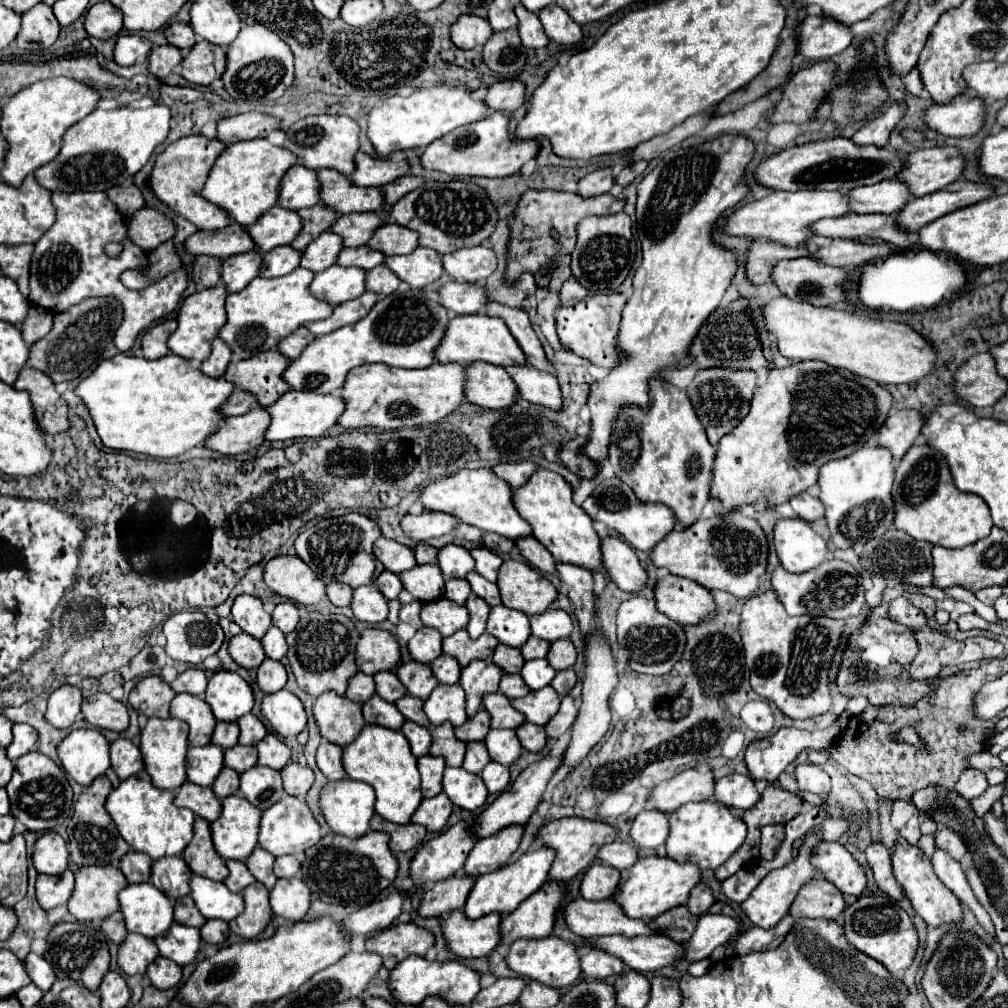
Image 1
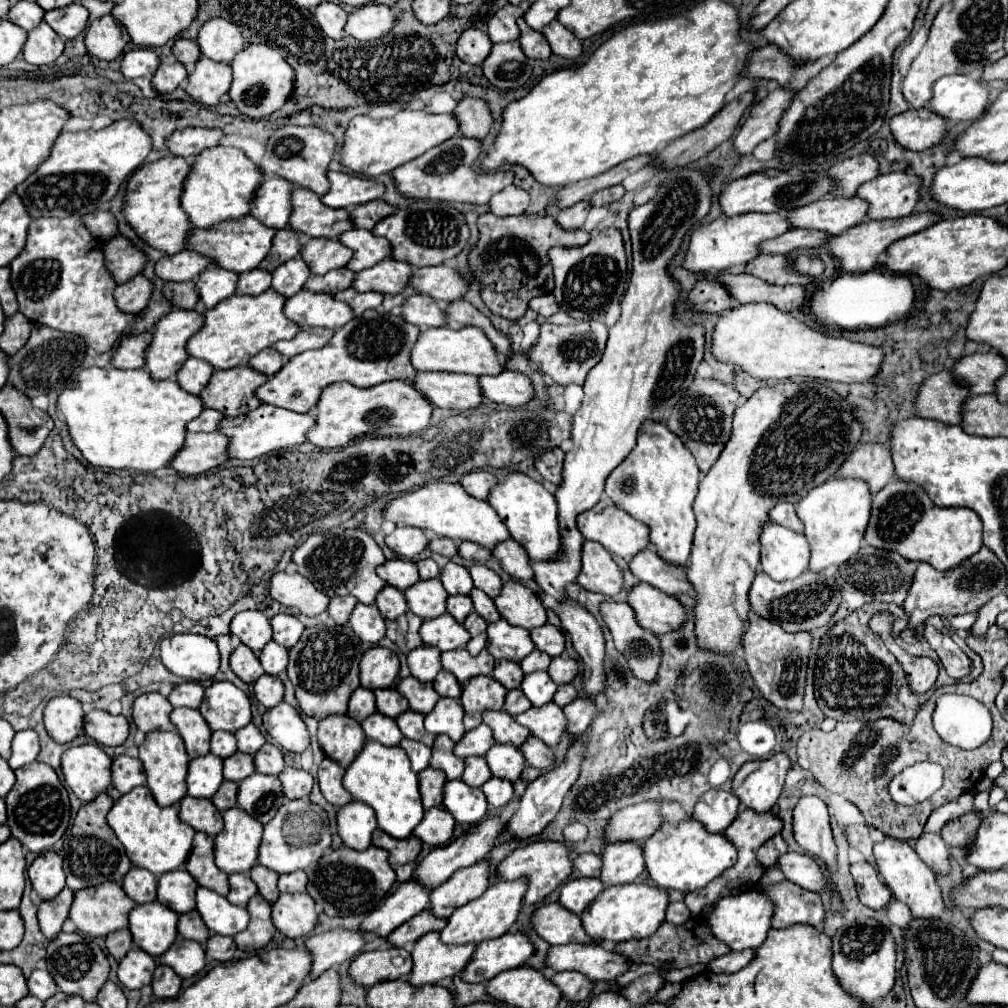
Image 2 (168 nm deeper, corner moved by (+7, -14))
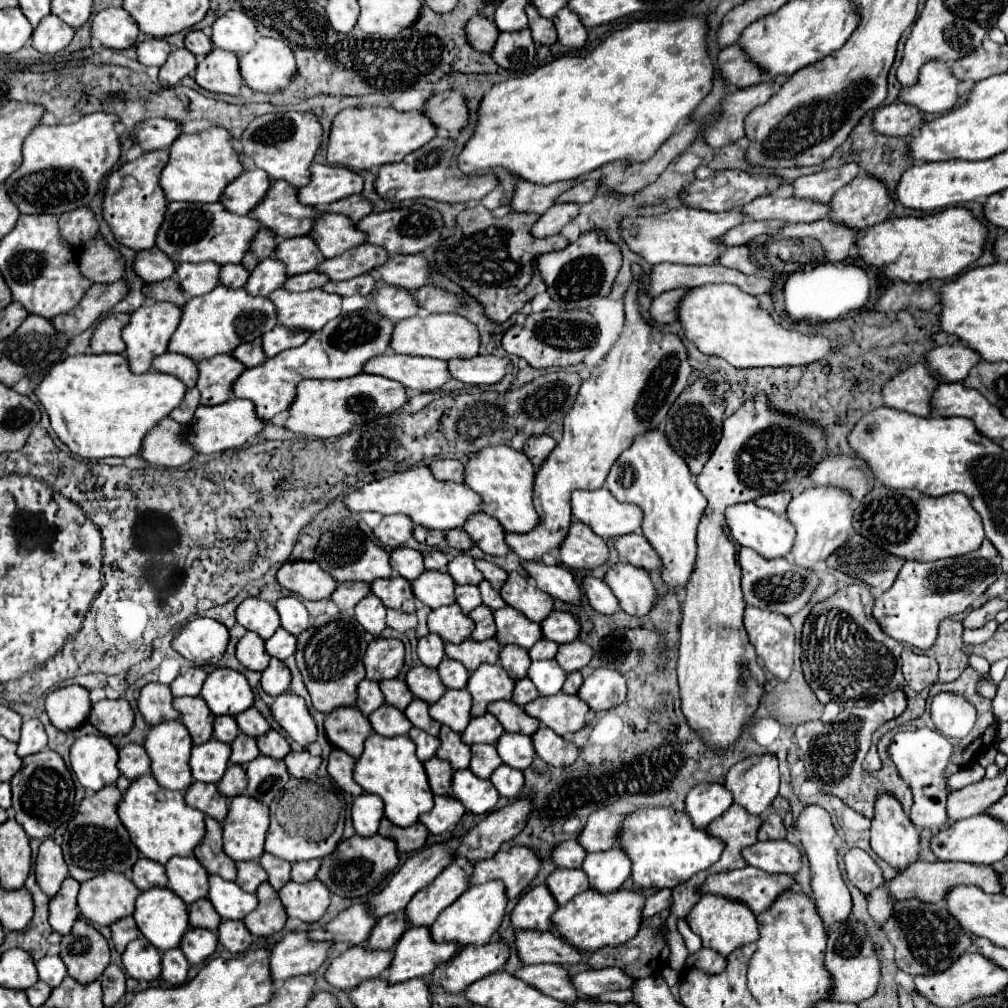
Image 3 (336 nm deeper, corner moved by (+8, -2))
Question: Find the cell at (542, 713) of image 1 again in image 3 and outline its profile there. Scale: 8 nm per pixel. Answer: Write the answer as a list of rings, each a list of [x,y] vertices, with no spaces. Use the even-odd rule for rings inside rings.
[[[559,692],[553,696],[539,696],[537,700],[525,704],[525,712],[541,720],[557,734],[569,736],[585,728],[587,714],[591,710],[579,696],[569,696]]]

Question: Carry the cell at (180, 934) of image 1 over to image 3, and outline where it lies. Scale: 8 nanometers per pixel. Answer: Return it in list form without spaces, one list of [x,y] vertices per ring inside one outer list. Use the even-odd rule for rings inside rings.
[[[193,928],[189,930],[181,940],[181,950],[185,952],[187,960],[191,964],[201,964],[217,950],[217,932],[205,930],[205,928]]]

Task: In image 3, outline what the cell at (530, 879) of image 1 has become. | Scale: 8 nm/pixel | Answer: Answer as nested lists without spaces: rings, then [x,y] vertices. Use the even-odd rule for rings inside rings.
[[[493,880],[481,886],[471,886],[449,908],[445,908],[439,914],[439,918],[429,928],[431,938],[435,942],[453,942],[459,946],[483,946],[491,942],[493,934],[497,932],[505,916],[505,906],[507,906],[507,896],[505,896],[505,886],[501,882]]]

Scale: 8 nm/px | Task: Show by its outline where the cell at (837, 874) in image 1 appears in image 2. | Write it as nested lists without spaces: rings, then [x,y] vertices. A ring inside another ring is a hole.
[[[786,852],[780,856],[778,866],[782,868],[786,880],[802,886],[804,890],[822,892],[828,888],[828,882],[822,874],[822,866],[808,854]]]

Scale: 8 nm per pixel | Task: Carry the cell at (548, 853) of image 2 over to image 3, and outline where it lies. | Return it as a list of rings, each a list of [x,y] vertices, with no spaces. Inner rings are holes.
[[[529,848],[499,850],[493,858],[475,864],[469,884],[477,886],[489,880],[501,880],[505,884],[507,898],[515,898],[531,884],[539,872],[539,866],[537,854],[533,850],[529,852]]]

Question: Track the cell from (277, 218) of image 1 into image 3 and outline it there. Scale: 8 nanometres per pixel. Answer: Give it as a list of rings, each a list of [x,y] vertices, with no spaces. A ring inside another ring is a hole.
[[[169,202],[167,204],[167,212],[165,212],[165,220],[157,232],[157,248],[161,252],[165,252],[173,262],[181,264],[181,262],[205,262],[211,260],[215,264],[239,264],[239,260],[245,256],[245,252],[251,246],[253,236],[257,234],[259,224],[255,218],[251,216],[237,216],[229,210],[223,208],[221,202],[213,202],[213,204],[193,204],[193,202]]]

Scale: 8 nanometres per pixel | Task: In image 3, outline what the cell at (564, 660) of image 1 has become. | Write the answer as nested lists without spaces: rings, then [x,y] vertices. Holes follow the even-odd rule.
[[[573,640],[569,644],[561,644],[557,650],[555,660],[559,662],[559,666],[565,672],[575,672],[575,670],[583,670],[593,658],[593,648],[589,648],[589,644],[581,642],[581,640]]]

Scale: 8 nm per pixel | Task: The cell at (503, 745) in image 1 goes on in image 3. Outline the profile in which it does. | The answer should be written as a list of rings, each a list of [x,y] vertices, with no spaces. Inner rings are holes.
[[[507,732],[499,738],[497,752],[507,766],[513,766],[519,770],[529,768],[529,764],[533,762],[533,756],[535,756],[533,742],[529,740],[529,736],[507,734]]]

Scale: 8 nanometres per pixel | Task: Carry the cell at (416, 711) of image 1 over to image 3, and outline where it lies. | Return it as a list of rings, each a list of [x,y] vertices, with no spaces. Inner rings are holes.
[[[415,698],[415,700],[407,706],[405,716],[411,720],[413,726],[417,726],[417,728],[429,732],[431,736],[437,736],[437,734],[439,734],[441,724],[429,716],[429,704],[427,704],[427,702]]]

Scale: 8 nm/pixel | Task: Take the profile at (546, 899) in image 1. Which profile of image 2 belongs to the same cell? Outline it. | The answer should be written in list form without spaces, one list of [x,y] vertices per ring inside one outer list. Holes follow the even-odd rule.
[[[506,932],[506,936],[500,936],[498,940],[484,940],[476,946],[476,952],[470,964],[464,968],[462,978],[466,982],[490,980],[502,970],[526,964],[532,954],[532,942],[524,932]]]

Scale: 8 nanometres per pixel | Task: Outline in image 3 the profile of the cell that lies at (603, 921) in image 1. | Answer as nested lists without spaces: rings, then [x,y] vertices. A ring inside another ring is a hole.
[[[545,884],[535,886],[523,894],[517,902],[515,910],[511,912],[511,926],[517,930],[535,928],[543,930],[541,926],[549,926],[551,914],[557,910],[557,902],[553,900],[549,888]]]

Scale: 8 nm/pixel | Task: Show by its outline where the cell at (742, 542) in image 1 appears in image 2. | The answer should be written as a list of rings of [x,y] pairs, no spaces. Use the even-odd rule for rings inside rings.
[[[646,548],[646,550],[638,552],[628,566],[630,566],[630,572],[640,582],[646,582],[666,594],[676,596],[676,594],[690,592],[694,588],[686,580],[688,564],[684,564],[684,566],[666,564],[666,560],[662,560],[658,556],[658,552],[654,552],[654,548]]]

